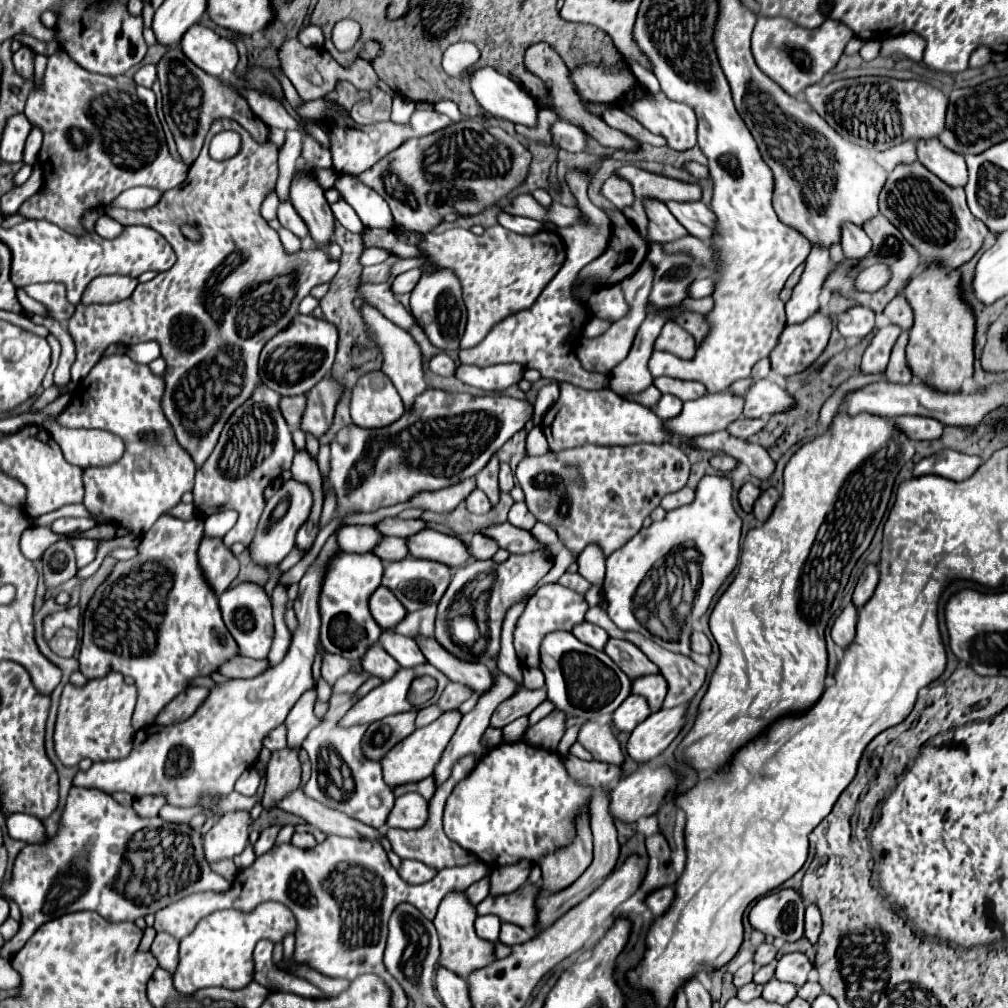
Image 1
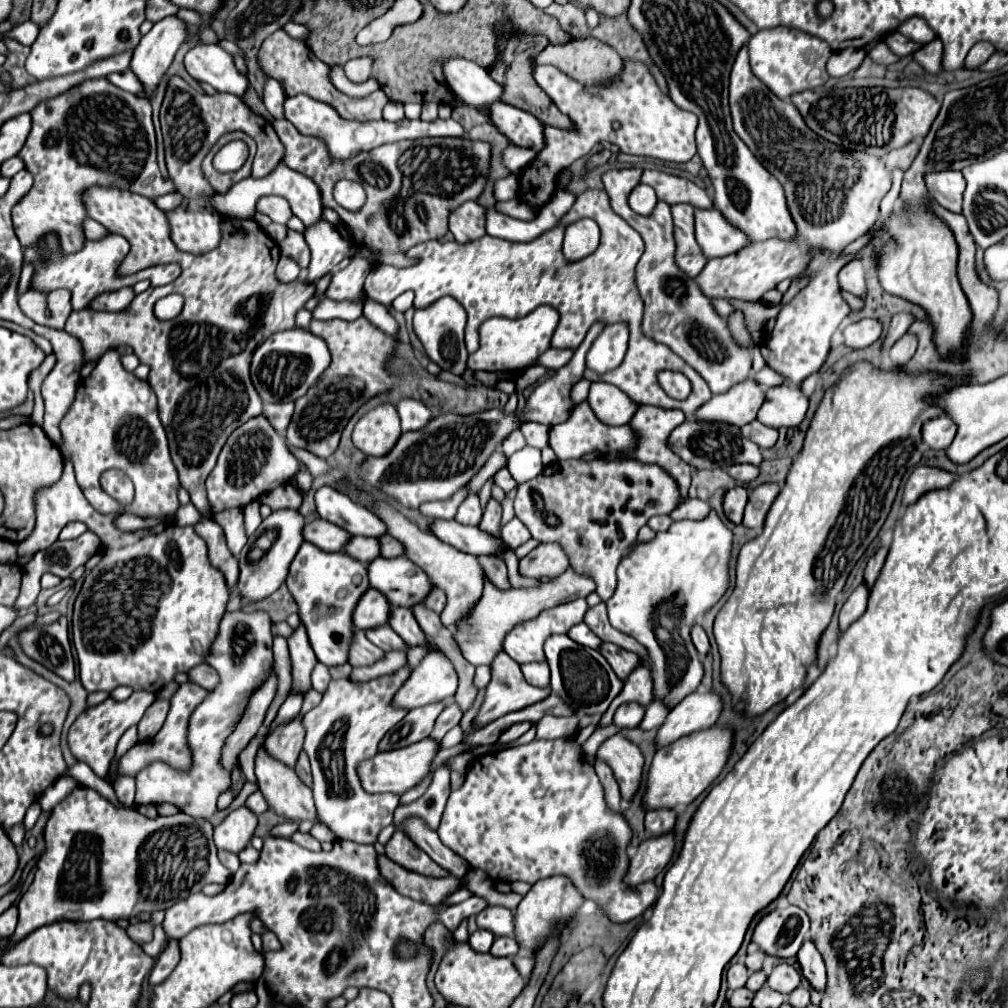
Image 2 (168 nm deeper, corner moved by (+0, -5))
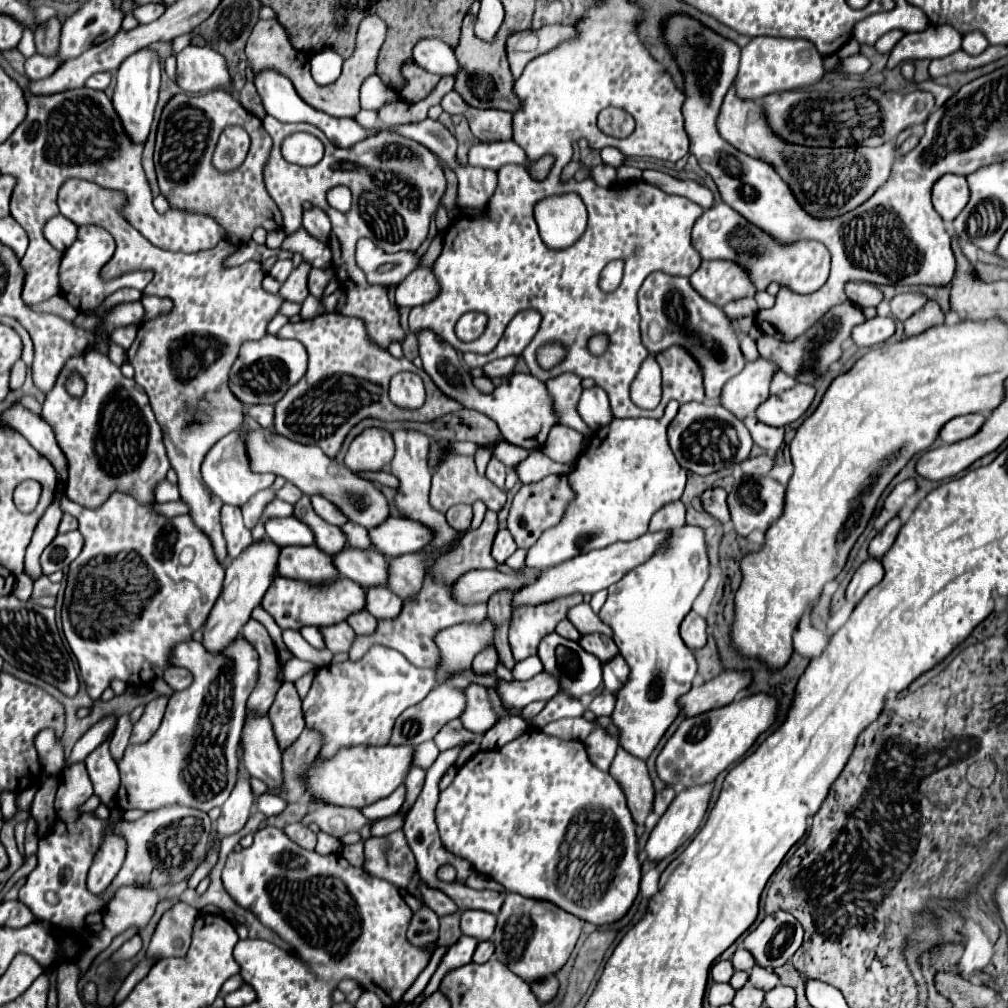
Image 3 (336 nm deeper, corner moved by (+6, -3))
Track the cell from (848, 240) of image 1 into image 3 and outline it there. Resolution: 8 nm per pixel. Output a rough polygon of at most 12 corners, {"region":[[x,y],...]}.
{"region":[[845,283],[845,293],[861,307],[875,307],[883,293],[873,283]]}

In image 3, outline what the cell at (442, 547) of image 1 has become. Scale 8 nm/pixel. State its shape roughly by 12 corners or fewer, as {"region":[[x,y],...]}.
{"region":[[345,523],[351,547],[373,549],[369,531],[357,523]]}

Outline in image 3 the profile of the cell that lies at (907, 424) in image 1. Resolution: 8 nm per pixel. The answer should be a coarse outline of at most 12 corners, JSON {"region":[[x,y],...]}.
{"region":[[983,413],[955,417],[939,431],[941,443],[955,443],[979,431]]}

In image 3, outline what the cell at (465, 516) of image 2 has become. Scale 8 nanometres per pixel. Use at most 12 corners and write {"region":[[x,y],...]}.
{"region":[[453,505],[445,515],[453,529],[469,529],[471,505]]}

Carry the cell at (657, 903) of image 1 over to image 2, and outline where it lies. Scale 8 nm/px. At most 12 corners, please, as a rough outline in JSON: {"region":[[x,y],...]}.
{"region":[[575,739],[477,755],[437,833],[493,881],[613,923],[633,831]]}

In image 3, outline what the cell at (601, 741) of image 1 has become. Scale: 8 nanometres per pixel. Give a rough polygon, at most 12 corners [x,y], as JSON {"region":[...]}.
{"region":[[619,747],[609,775],[623,787],[633,821],[653,805],[645,761]]}

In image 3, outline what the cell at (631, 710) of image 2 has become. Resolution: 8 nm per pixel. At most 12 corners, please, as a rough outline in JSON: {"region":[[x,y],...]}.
{"region":[[603,691],[593,699],[591,711],[597,717],[611,717],[615,695]]}

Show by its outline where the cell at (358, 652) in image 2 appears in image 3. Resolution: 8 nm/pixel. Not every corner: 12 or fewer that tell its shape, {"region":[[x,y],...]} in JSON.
{"region":[[347,621],[321,627],[327,649],[349,653],[355,631]]}

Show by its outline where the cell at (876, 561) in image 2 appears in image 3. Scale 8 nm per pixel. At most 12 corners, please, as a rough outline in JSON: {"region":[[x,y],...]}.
{"region":[[891,519],[885,529],[873,537],[869,555],[875,559],[889,551],[899,529],[901,519]]}

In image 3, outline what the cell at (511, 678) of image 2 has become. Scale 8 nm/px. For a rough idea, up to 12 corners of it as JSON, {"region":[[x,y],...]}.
{"region":[[541,671],[529,681],[497,679],[503,705],[549,701],[559,683]]}

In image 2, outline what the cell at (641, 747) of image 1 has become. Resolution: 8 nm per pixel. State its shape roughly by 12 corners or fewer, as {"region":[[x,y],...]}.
{"region":[[691,693],[669,711],[657,747],[715,725],[717,693]]}

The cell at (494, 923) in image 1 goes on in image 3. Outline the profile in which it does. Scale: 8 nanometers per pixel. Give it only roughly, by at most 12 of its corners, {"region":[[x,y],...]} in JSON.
{"region":[[463,935],[433,973],[423,993],[437,991],[443,975],[471,963],[477,939]]}

